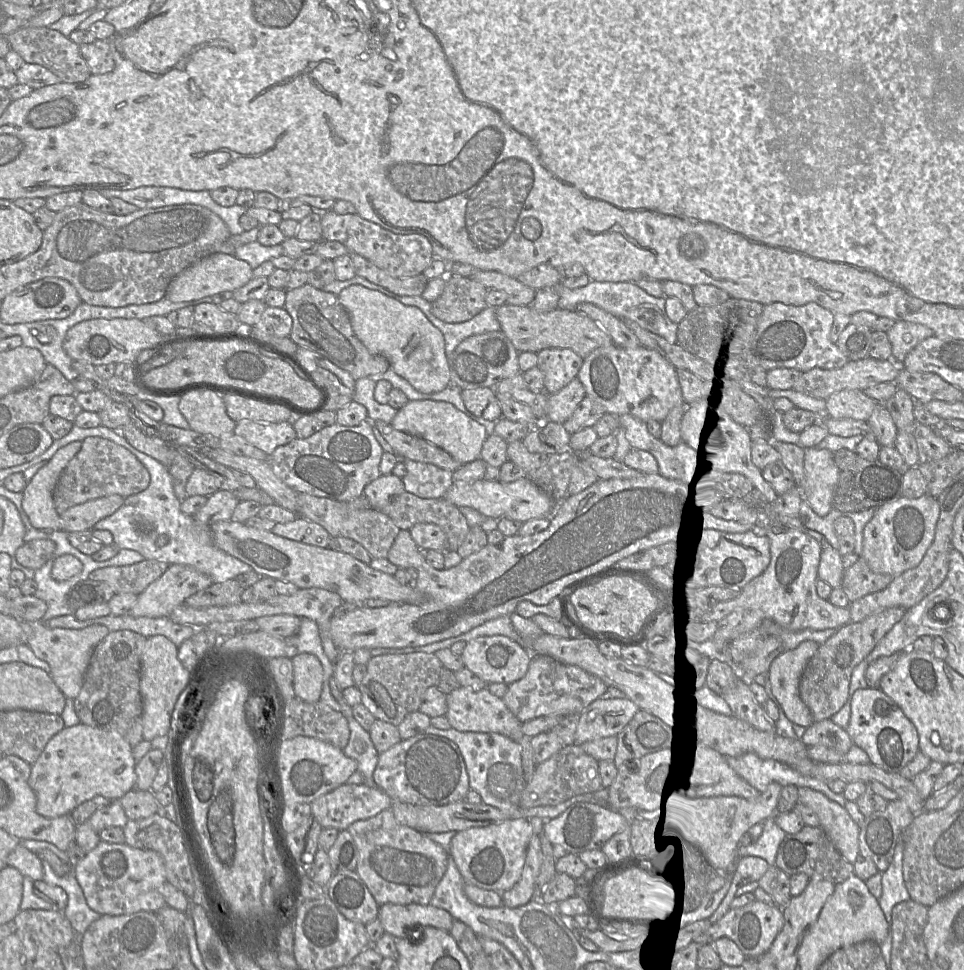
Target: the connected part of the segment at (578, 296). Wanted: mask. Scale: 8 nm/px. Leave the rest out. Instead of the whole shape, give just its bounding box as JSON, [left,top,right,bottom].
[553,280,677,343]

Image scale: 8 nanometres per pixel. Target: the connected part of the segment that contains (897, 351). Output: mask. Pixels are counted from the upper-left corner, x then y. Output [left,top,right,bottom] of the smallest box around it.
[886,321,934,366]

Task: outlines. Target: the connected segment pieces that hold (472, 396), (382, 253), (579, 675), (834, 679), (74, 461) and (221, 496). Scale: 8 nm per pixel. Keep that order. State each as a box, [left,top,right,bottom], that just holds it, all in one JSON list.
[[461,387,502,421],[321,210,434,278],[502,654,609,723],[799,609,906,722],[53,437,150,515],[194,489,239,527]]

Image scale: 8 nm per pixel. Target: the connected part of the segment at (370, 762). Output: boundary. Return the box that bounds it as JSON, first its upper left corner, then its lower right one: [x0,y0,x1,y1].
[331,685,379,787]

